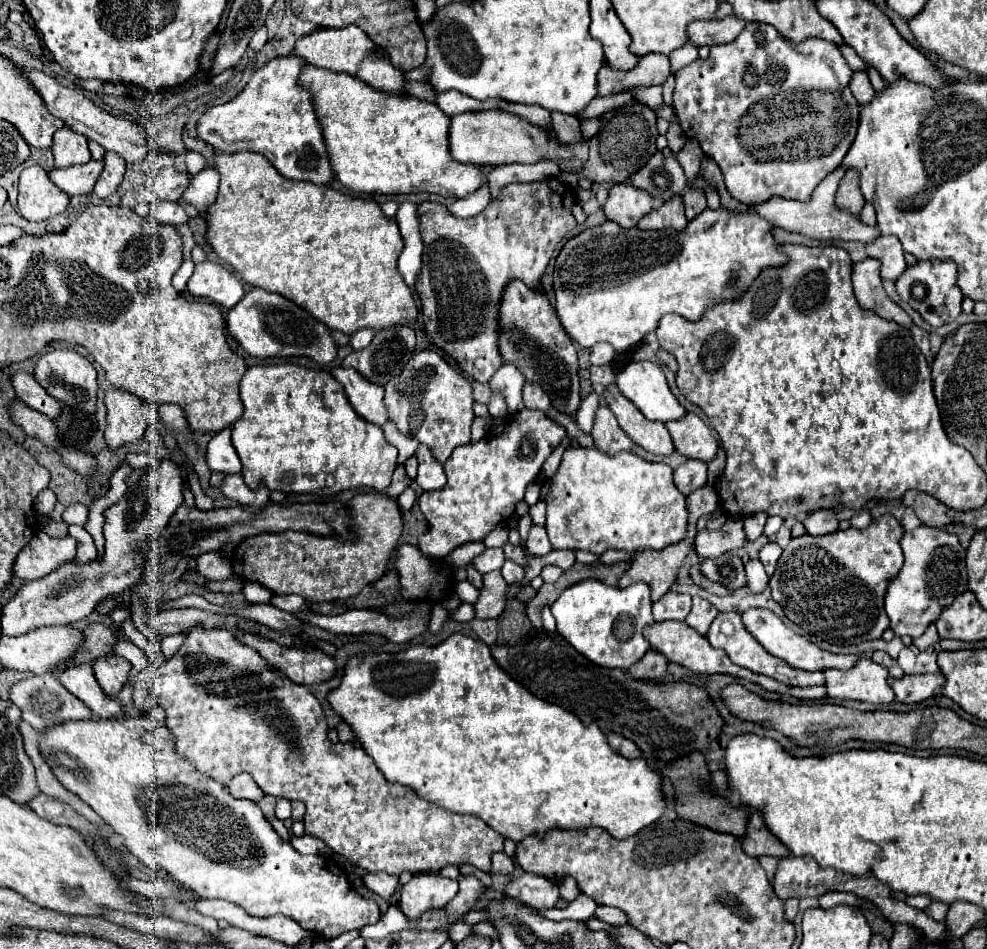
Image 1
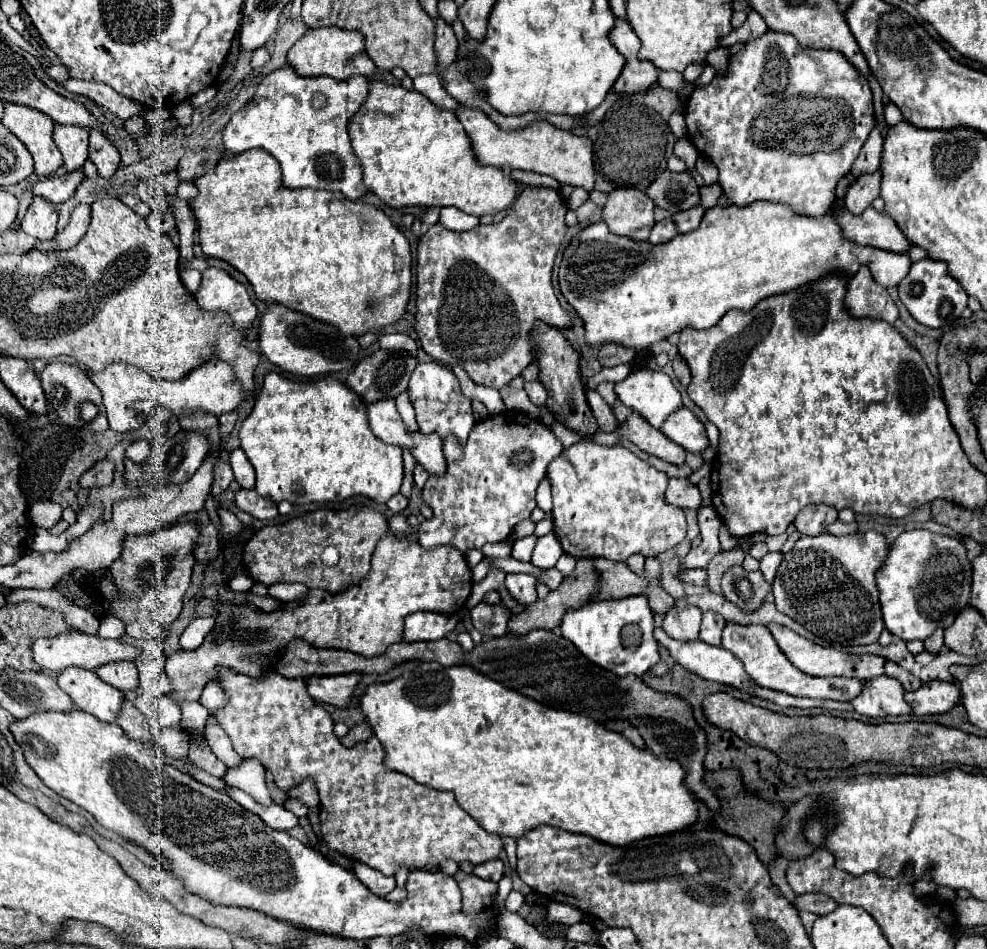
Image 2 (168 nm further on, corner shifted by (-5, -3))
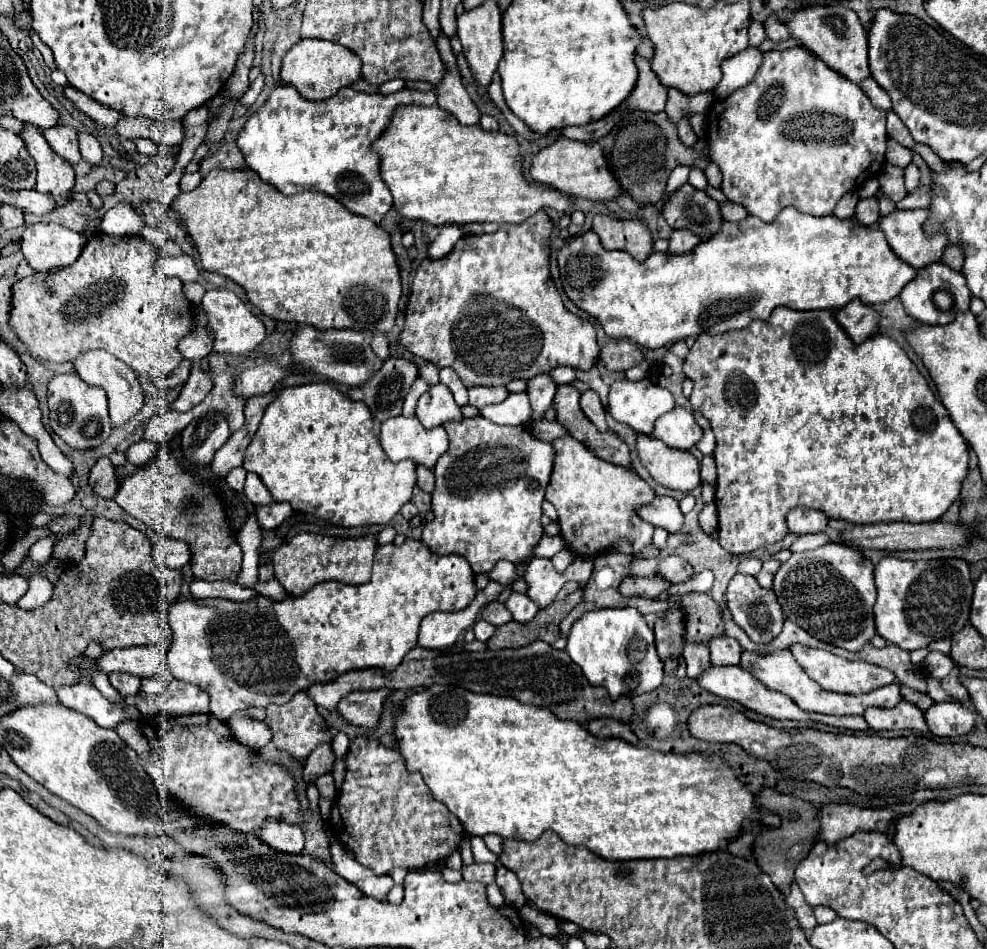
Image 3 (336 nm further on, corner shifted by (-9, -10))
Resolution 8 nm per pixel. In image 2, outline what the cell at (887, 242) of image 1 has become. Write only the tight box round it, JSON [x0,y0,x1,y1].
[559,201,911,351]

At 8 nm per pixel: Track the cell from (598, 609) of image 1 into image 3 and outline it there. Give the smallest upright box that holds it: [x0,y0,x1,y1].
[565,608,663,698]

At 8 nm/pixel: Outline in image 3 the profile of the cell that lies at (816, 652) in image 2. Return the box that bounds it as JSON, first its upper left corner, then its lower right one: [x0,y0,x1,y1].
[791,644,895,694]

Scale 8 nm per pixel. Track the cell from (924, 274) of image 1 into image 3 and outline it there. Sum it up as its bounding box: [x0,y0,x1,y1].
[899,264,971,324]

